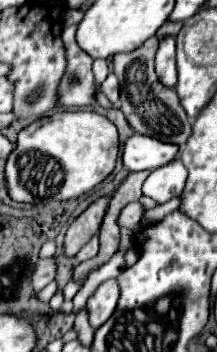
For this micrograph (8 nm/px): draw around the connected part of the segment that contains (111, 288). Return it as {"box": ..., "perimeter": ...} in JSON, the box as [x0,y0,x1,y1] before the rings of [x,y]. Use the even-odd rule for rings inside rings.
{"box":[88,280,118,330],"perimeter":[[[106,280],[98,286],[98,290],[88,300],[88,322],[96,330],[100,328],[114,312],[118,302],[118,286],[116,280]]]}

